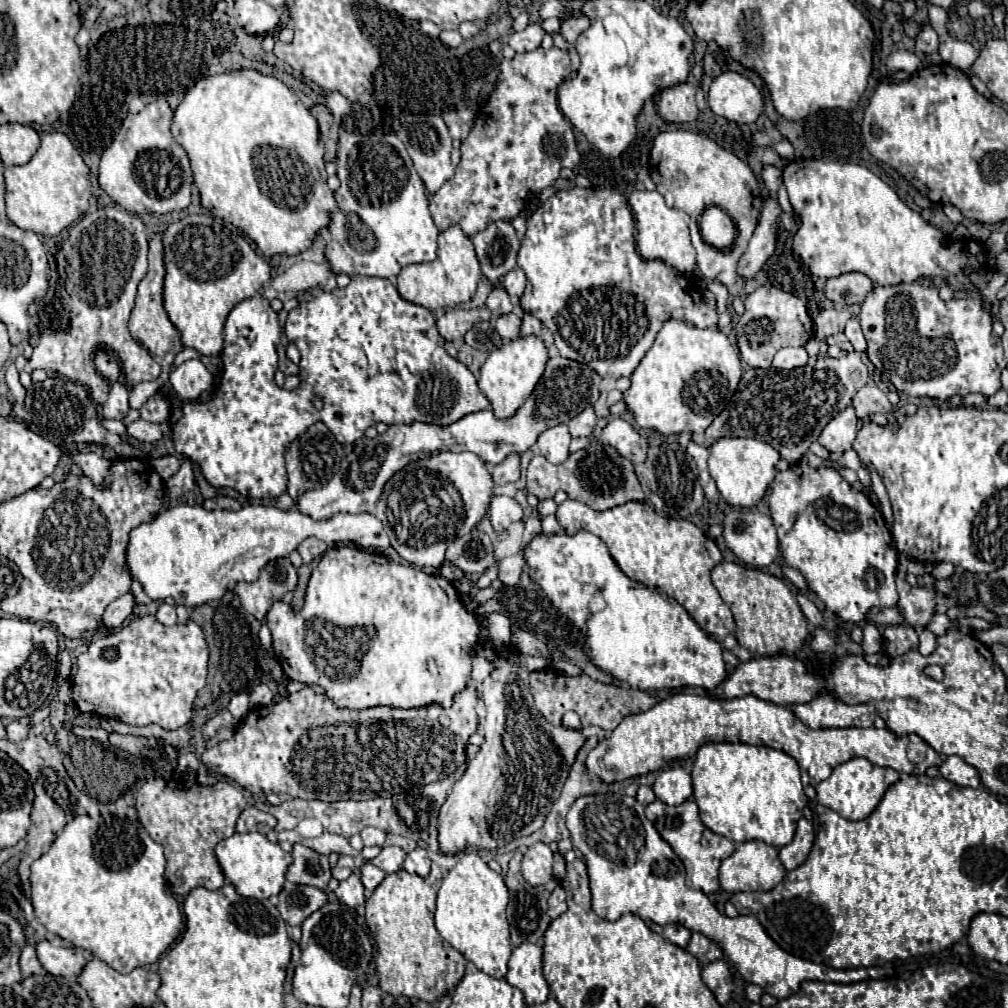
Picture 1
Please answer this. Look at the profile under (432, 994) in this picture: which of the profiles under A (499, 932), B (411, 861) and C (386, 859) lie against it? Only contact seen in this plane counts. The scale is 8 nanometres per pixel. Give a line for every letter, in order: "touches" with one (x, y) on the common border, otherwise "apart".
A: touches (440, 933)
B: touches (412, 873)
C: touches (394, 871)

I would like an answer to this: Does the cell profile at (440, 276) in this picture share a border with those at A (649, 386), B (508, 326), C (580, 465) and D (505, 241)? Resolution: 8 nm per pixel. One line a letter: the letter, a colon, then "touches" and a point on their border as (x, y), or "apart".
A: apart
B: apart
C: apart
D: touches (478, 258)

